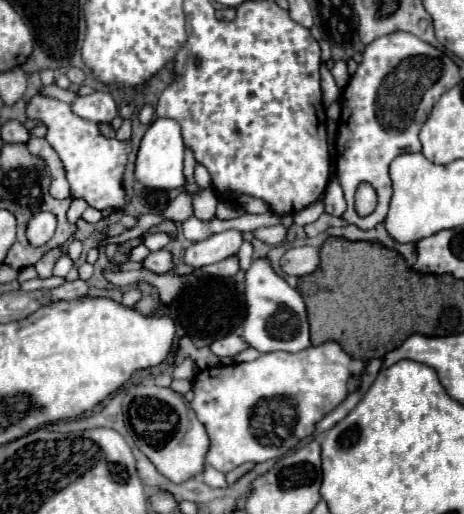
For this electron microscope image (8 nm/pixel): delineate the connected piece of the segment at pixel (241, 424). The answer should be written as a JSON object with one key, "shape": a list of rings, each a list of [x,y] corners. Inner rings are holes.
{"shape":[[[324,342],[296,354],[268,352],[252,362],[200,370],[190,406],[210,438],[206,462],[226,474],[244,462],[276,460],[294,450],[348,396],[350,362],[340,344]]]}

